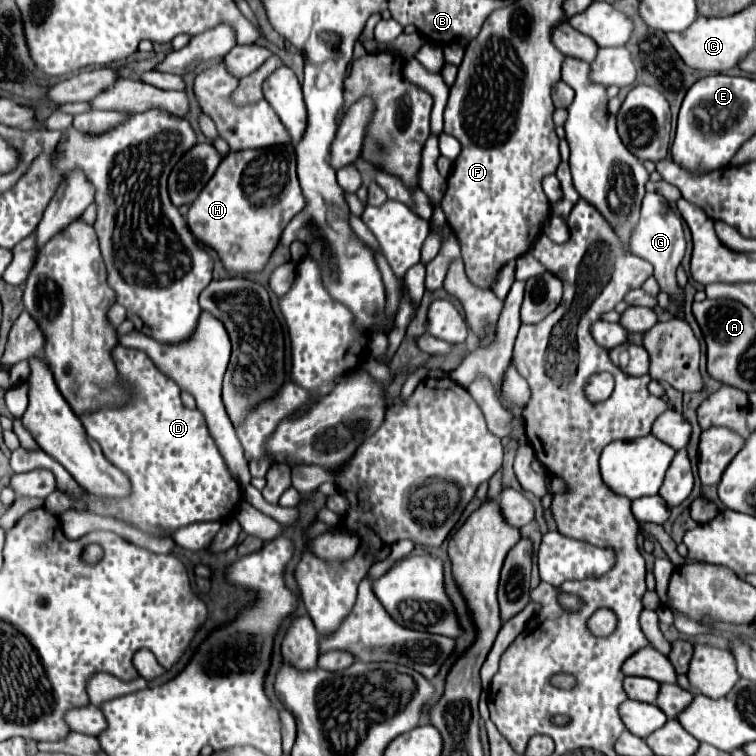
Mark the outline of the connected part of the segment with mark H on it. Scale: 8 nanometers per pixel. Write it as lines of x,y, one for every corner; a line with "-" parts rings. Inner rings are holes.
292,142
282,146
268,148
252,148
240,152
228,152
220,162
216,174
192,202
186,222
192,234
202,240
208,248
216,250
224,262
224,266
236,274
260,272
268,262
272,250
278,246
278,238
284,226
306,206
306,198
300,190
296,178
296,148

